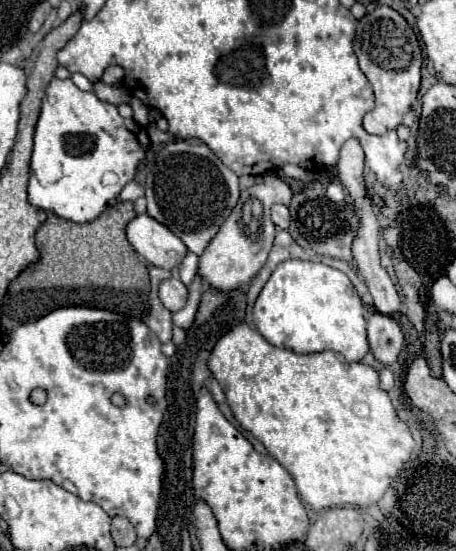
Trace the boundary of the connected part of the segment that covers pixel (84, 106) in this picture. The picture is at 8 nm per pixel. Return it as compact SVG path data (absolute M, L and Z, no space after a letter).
M53 78L35 126L29 202L63 220L91 222L135 178L137 164L147 150L147 130L133 118L121 118L117 106L101 102L93 92L79 90L71 80Z

